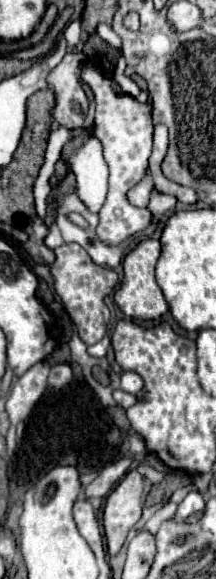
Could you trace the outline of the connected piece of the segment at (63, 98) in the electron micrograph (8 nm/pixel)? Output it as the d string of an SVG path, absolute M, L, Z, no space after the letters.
M66 53L62 63L48 75L48 85L56 93L54 119L66 129L78 129L88 113L88 97L80 83L84 53Z

